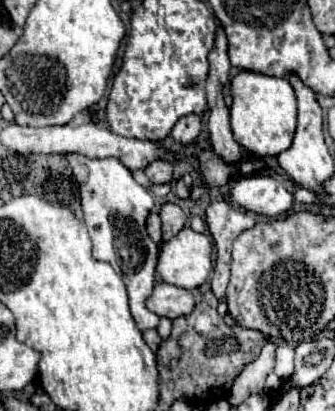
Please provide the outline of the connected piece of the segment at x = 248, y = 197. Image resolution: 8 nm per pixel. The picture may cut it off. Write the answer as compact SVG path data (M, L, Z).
M249 176L233 184L231 200L245 210L263 216L279 216L293 210L293 194L273 176Z

